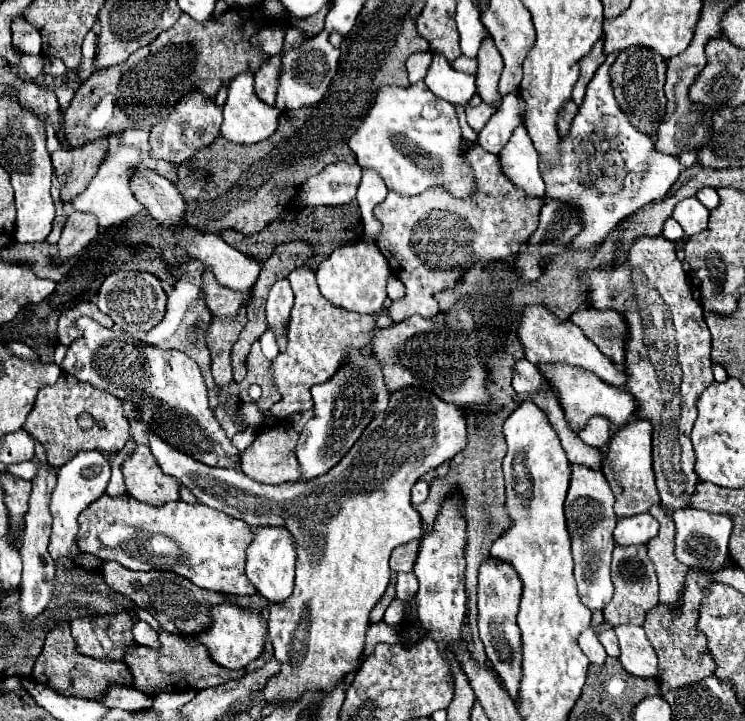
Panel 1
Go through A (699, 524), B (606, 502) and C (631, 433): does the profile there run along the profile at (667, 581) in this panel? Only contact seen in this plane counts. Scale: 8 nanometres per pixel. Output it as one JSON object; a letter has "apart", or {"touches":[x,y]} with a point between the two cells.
{"A":{"touches":[674,544]},"B":"apart","C":{"touches":[653,504]}}

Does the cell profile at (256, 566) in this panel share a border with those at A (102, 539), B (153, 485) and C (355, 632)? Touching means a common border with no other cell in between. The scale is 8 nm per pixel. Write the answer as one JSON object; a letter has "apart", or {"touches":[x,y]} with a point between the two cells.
{"A":{"touches":[245,561]},"B":"apart","C":{"touches":[295,559]}}

